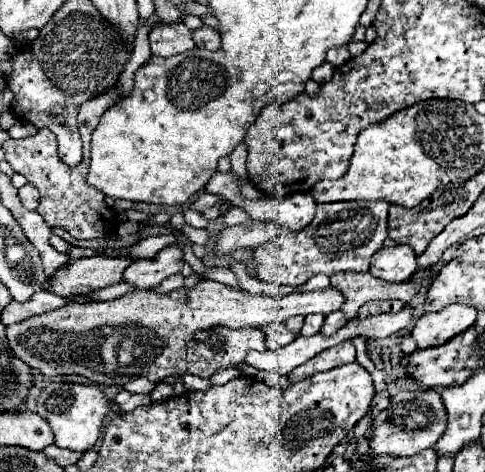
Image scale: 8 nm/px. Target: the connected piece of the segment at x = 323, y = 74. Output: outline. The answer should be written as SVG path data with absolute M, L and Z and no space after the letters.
M325 62L325 64L321 64L321 66L317 66L315 70L313 70L313 80L315 82L327 82L331 76L333 76L333 70L335 70L335 66L333 64L329 64L329 62Z

